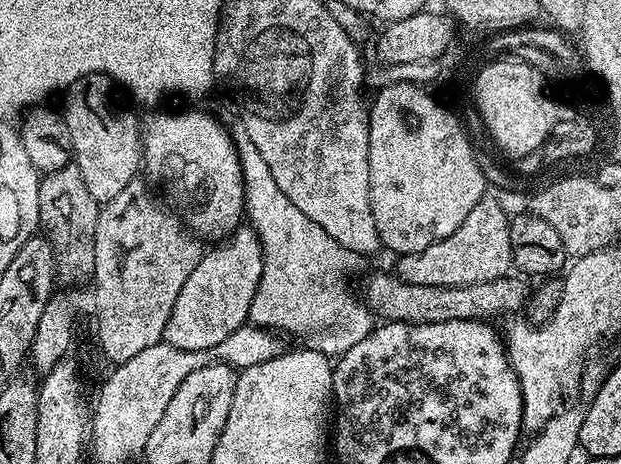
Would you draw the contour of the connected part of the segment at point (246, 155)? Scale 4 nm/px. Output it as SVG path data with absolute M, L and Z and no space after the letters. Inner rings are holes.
M235 132L233 138L244 175L244 217L260 239L264 255L264 271L260 275L260 287L256 287L256 295L252 295L249 324L282 335L295 333L306 337L305 344L309 348L337 359L356 347L376 325L365 304L354 302L346 282L350 272L361 267L363 254L348 251L336 243L320 223L312 223L312 219L280 191L276 179L272 179L268 162L246 133Z

